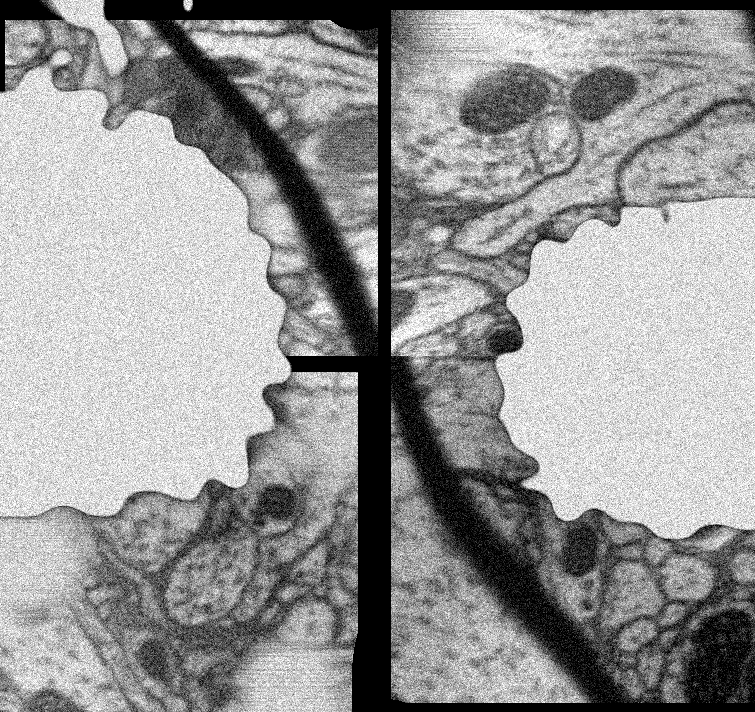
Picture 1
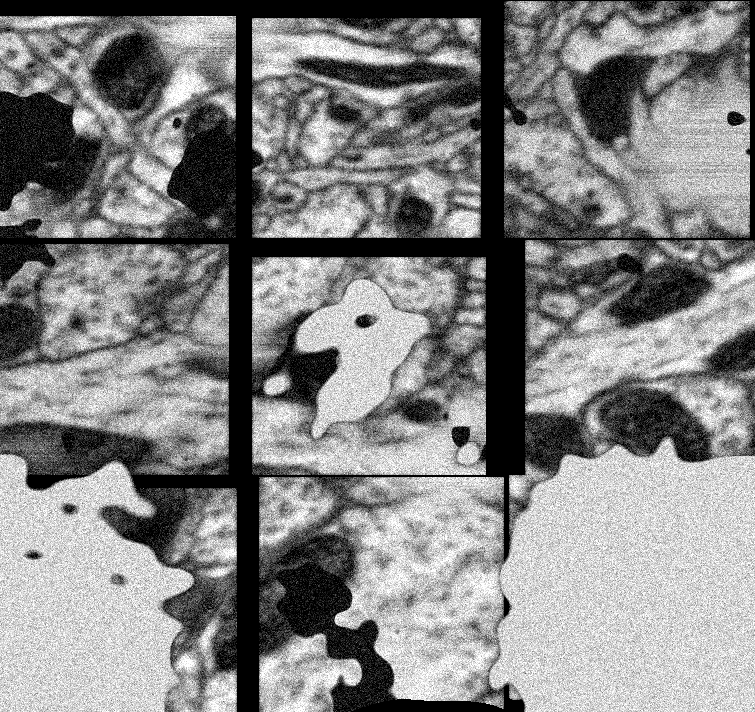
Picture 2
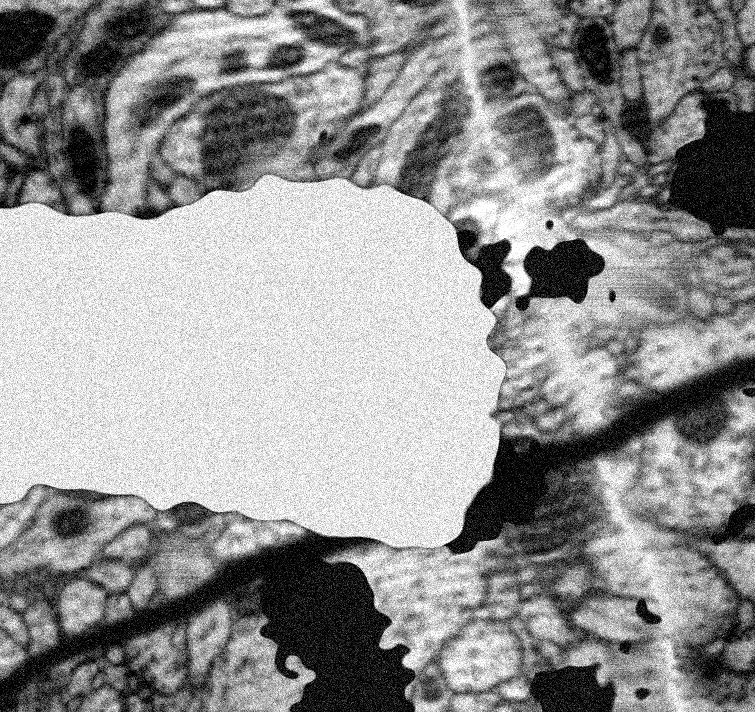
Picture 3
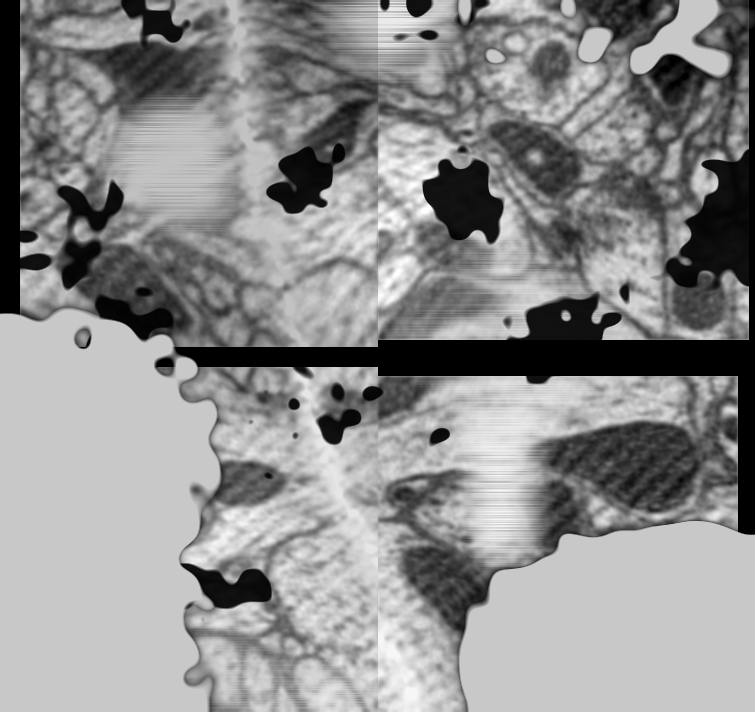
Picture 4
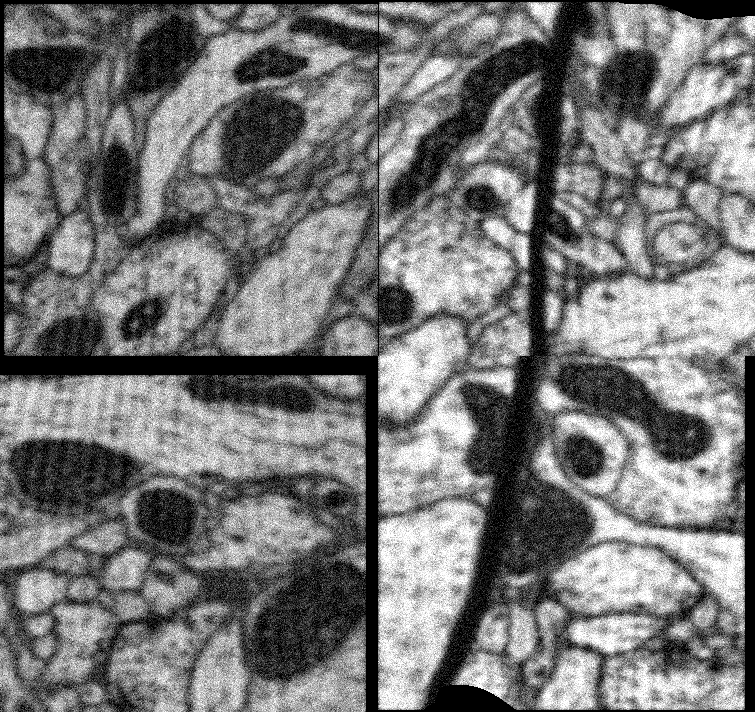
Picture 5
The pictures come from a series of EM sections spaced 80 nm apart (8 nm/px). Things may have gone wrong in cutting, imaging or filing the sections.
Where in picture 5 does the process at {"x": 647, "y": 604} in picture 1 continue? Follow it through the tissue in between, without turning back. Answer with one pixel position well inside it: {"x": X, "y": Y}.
{"x": 81, "y": 626}

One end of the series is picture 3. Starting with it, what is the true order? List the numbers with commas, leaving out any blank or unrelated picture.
3, 5, 2, 4, 1

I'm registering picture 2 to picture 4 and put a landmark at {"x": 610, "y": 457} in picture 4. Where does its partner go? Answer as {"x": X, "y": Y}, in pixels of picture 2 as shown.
{"x": 74, "y": 458}

